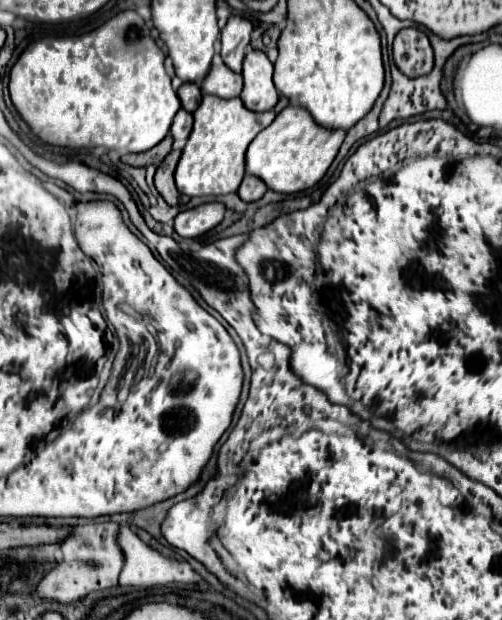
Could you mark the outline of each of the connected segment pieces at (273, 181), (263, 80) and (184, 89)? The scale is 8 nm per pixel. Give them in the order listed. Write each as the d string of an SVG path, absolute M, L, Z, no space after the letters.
M286 106L274 122L250 142L246 150L246 174L260 178L268 190L280 194L304 192L326 174L344 136L344 130L326 130L318 126L304 108Z
M250 50L244 58L242 102L252 112L268 112L278 104L278 92L272 84L272 62L260 50Z
M186 82L186 84L182 84L182 86L178 88L178 98L180 98L182 108L184 108L186 112L194 112L194 110L198 108L200 100L202 100L202 90L200 90L196 84Z

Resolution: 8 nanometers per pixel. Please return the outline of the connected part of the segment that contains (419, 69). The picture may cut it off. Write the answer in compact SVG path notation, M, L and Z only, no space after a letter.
M404 28L394 38L394 62L410 78L428 74L434 64L428 36L418 28Z

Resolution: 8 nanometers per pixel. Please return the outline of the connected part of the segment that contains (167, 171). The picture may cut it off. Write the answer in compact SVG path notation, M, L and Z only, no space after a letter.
M172 150L164 162L160 164L160 168L156 170L156 176L154 176L154 186L156 190L160 192L160 196L166 200L166 204L170 206L178 206L178 200L180 200L180 194L174 186L174 170L176 170L176 164L178 164L178 158L180 158L180 150Z

